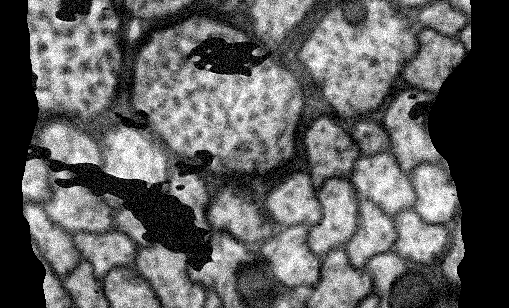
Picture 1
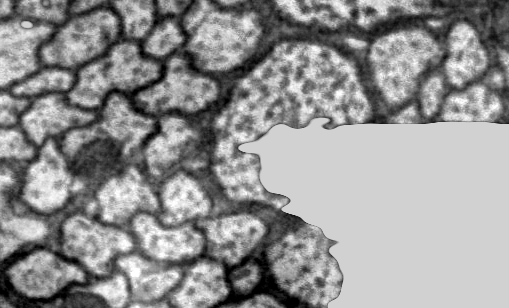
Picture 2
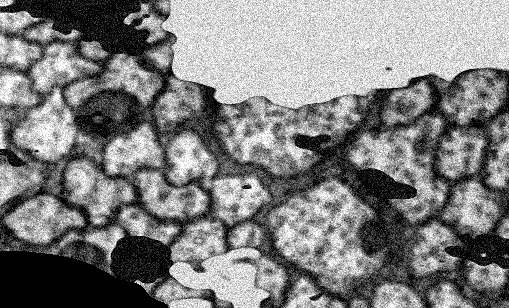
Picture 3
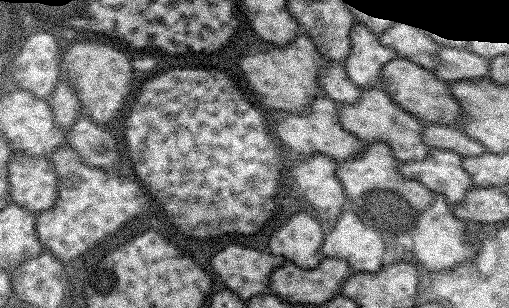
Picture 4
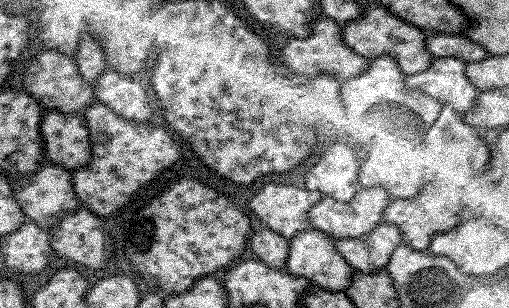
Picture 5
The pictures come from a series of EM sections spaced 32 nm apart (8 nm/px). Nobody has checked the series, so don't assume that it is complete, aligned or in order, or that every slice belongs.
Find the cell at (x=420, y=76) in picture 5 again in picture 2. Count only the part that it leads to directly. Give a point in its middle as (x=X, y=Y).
(x=50, y=115)

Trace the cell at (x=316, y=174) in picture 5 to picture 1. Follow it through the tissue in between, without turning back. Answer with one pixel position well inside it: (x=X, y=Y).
(x=294, y=201)

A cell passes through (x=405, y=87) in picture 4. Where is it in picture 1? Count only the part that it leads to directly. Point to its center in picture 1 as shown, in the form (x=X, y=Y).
(x=135, y=307)

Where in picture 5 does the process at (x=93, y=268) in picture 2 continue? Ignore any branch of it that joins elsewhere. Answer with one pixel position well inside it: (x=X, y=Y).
(x=437, y=209)

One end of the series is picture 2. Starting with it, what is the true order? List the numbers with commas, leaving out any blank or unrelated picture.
2, 1, 4, 3, 5

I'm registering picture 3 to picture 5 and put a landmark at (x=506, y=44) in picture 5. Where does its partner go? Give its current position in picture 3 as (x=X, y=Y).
(x=2, y=23)

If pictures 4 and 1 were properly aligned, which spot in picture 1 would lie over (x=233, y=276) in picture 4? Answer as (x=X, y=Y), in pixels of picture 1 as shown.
(x=336, y=140)

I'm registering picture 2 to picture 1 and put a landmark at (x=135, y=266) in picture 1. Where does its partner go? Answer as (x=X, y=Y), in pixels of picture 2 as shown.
(x=119, y=40)

